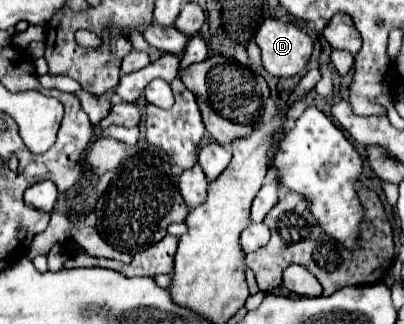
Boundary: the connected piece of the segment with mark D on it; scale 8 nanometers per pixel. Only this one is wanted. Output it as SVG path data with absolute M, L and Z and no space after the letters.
M268 17L254 33L256 45L262 49L264 69L274 77L294 77L306 65L314 49L314 41L296 23Z

